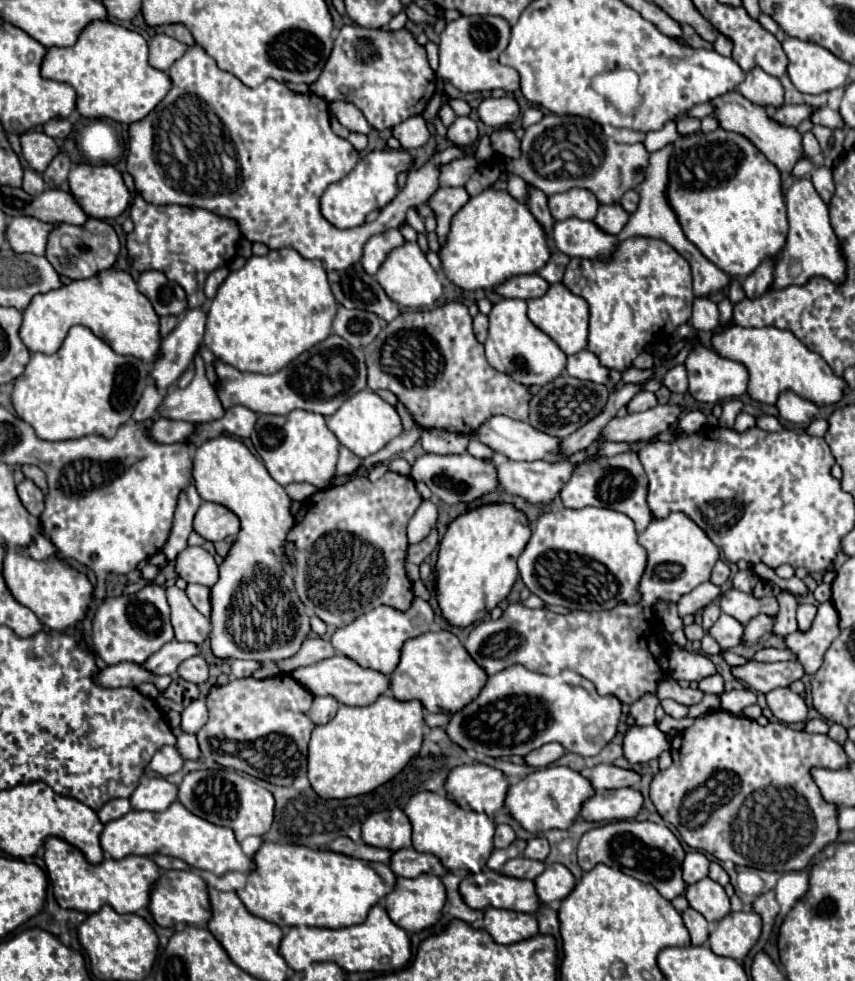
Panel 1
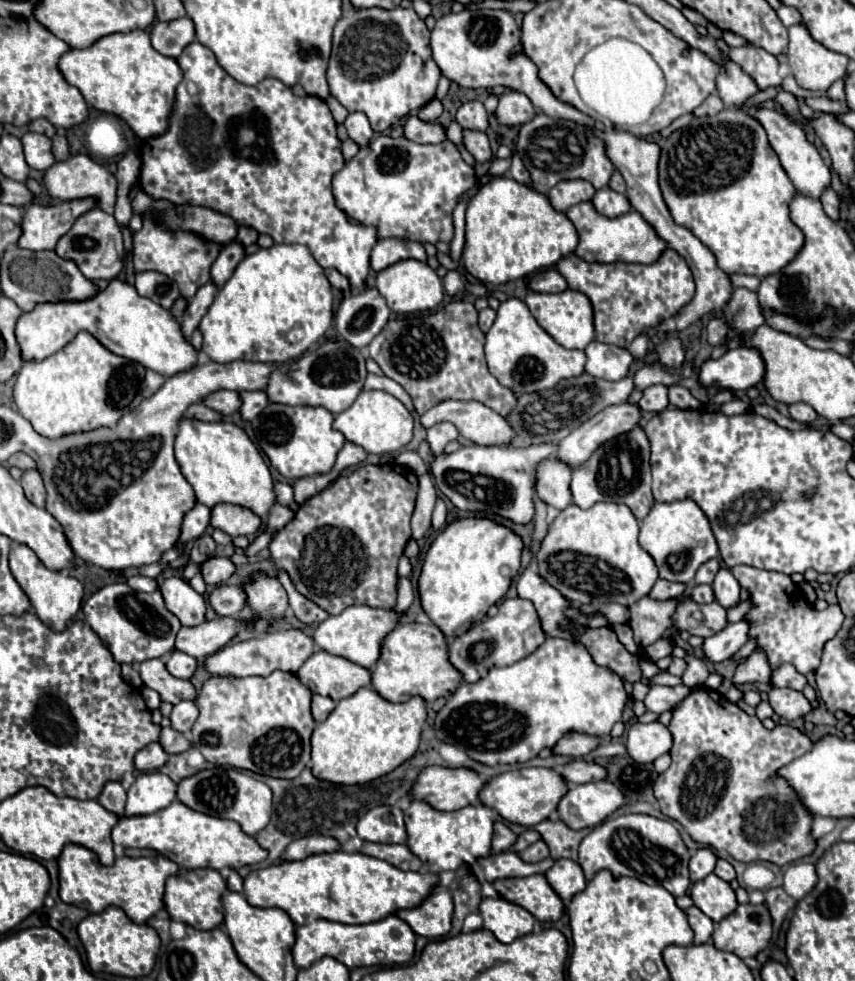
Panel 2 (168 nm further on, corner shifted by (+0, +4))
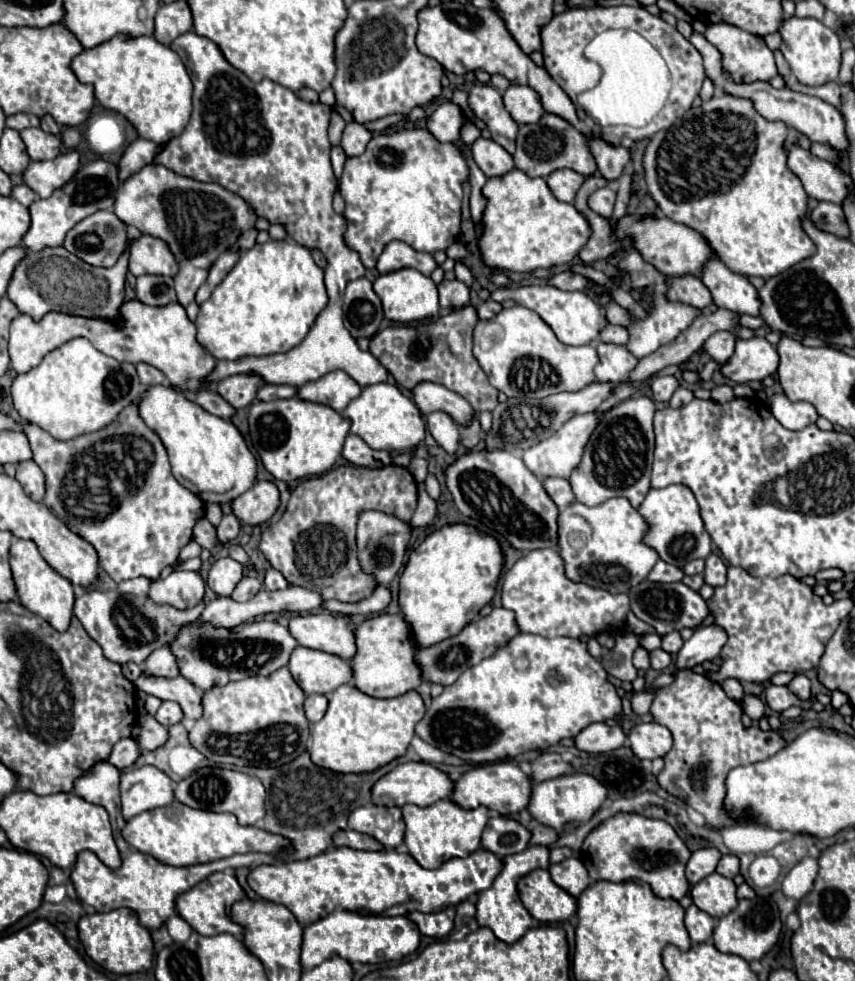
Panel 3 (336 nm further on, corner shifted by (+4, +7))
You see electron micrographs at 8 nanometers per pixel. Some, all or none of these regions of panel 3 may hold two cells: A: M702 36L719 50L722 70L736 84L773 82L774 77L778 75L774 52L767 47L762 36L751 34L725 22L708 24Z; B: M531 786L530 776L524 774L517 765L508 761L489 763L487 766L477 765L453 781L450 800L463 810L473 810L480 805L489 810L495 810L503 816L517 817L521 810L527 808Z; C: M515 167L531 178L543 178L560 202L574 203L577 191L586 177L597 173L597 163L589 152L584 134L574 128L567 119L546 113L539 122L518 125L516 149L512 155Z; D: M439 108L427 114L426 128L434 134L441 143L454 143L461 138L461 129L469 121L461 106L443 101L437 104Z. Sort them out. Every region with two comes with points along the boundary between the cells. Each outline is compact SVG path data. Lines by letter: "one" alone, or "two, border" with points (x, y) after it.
A: one
B: one
C: two, border (585, 177), (574, 169), (561, 167), (554, 169), (545, 178)
D: one

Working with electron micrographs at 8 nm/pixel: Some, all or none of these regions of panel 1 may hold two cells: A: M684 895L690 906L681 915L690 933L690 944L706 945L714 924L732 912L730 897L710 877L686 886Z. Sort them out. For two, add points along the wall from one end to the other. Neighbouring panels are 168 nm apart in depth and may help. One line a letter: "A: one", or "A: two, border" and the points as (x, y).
A: two, border (690, 905), (701, 913), (713, 924)

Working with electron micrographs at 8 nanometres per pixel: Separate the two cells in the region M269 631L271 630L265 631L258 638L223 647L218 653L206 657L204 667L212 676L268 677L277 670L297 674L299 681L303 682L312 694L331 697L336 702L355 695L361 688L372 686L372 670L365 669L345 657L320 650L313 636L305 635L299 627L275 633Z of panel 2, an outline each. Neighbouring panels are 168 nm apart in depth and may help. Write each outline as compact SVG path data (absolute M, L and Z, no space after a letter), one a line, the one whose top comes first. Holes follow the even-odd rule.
M299 627L289 631L265 631L262 636L241 641L234 645L223 647L218 653L206 657L204 667L214 675L232 675L235 677L260 676L268 677L274 671L284 671L296 674L298 669L319 650L313 636L305 635Z
M320 649L301 665L296 674L299 681L303 682L303 685L306 685L312 694L331 697L336 702L355 695L361 688L372 686L372 670L365 669L345 657L332 655L332 653Z

